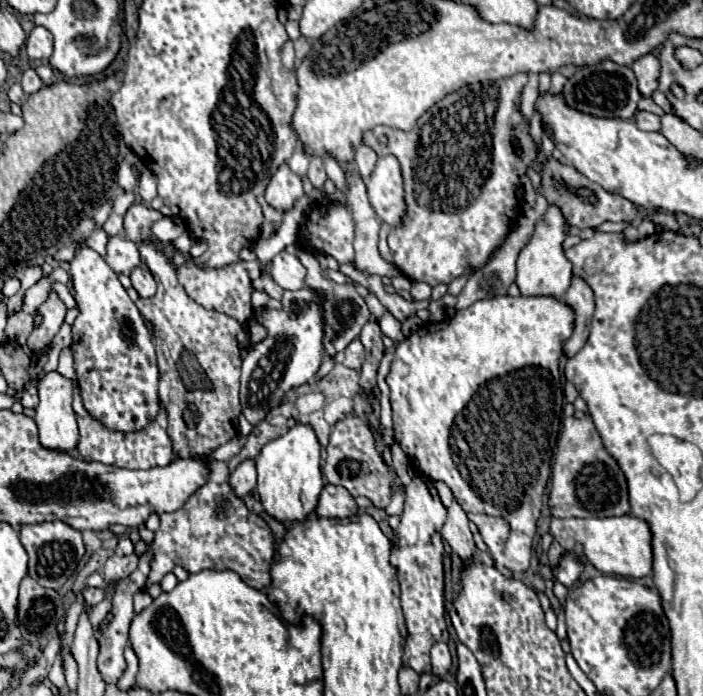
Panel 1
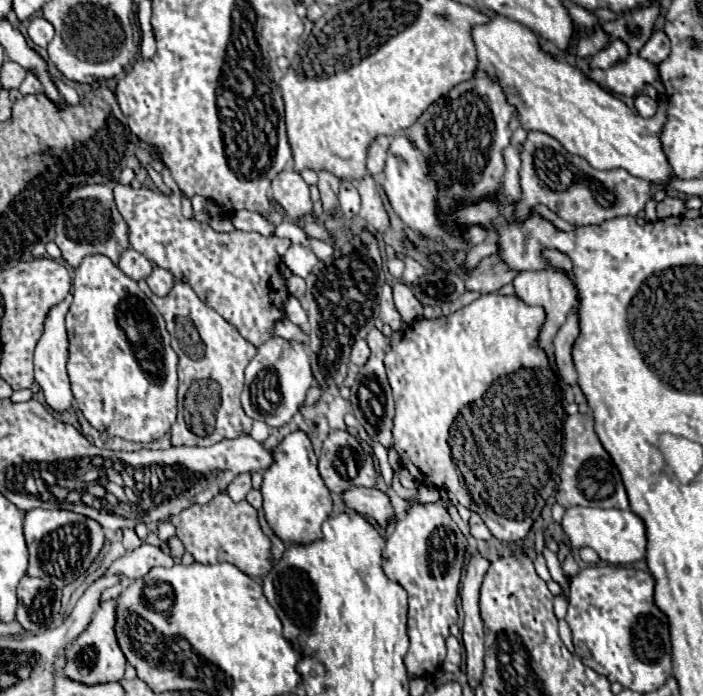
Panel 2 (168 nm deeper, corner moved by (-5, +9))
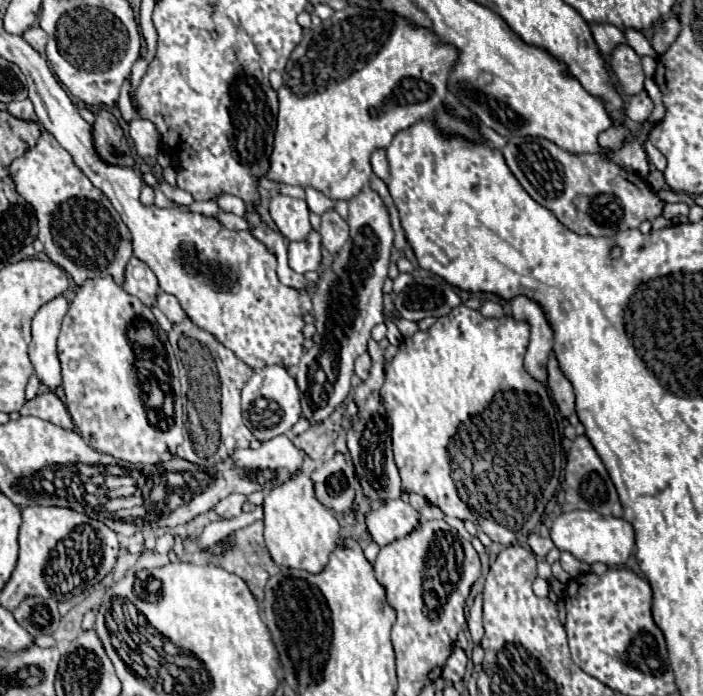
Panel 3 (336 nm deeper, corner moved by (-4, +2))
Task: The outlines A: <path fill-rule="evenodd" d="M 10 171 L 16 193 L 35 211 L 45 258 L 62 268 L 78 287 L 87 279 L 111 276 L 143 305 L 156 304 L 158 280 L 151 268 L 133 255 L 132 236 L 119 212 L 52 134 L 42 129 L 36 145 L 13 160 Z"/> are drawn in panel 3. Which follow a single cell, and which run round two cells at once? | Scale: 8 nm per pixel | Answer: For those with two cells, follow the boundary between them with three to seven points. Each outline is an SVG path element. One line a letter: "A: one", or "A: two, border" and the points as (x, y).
A: two, border (134, 255), (125, 264), (122, 285)

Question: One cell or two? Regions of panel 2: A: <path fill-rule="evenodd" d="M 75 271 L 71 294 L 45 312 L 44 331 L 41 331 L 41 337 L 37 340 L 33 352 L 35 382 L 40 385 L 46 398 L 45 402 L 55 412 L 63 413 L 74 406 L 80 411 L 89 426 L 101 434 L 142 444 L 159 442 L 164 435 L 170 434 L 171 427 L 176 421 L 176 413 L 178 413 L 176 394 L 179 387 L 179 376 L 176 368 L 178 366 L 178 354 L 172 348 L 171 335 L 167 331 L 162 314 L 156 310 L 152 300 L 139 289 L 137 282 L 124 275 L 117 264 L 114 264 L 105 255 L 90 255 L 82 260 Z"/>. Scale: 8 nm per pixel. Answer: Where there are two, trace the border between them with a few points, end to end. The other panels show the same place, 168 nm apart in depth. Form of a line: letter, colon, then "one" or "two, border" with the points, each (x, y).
A: two, border (71, 294), (72, 299), (64, 315), (64, 327), (68, 343), (65, 371), (73, 405)

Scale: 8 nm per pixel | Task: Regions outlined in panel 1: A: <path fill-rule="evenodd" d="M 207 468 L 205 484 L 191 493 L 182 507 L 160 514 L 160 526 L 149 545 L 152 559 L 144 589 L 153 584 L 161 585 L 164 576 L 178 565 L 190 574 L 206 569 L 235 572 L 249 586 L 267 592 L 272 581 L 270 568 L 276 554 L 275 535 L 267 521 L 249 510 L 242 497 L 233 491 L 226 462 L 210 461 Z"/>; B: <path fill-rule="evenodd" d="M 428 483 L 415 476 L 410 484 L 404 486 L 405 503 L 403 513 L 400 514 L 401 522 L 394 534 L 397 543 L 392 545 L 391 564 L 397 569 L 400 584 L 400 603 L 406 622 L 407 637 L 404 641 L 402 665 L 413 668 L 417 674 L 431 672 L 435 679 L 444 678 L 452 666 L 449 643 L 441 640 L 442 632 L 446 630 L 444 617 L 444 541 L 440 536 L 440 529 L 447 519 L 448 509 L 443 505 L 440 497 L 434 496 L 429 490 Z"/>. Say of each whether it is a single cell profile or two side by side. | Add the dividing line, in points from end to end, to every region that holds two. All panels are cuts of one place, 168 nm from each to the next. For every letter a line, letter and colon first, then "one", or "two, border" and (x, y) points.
A: one
B: two, border (440, 640), (429, 651), (430, 671)

